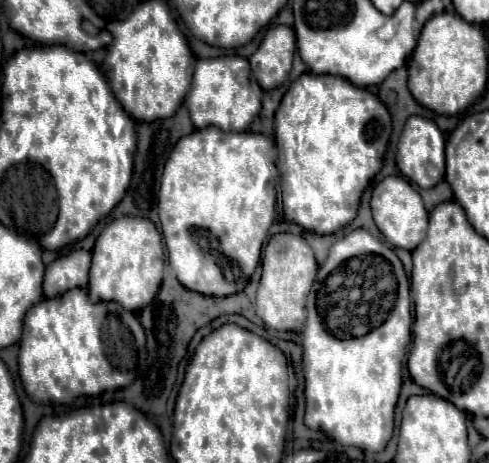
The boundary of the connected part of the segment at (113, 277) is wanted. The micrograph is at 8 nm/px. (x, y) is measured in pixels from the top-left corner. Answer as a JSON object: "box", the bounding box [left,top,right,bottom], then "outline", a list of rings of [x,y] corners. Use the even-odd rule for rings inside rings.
{"box":[89,217,163,311],"outline":[[[123,217],[111,221],[97,237],[93,247],[93,263],[89,273],[89,299],[91,303],[115,301],[127,311],[139,311],[151,303],[159,291],[163,277],[163,245],[161,235],[149,219]]]}

